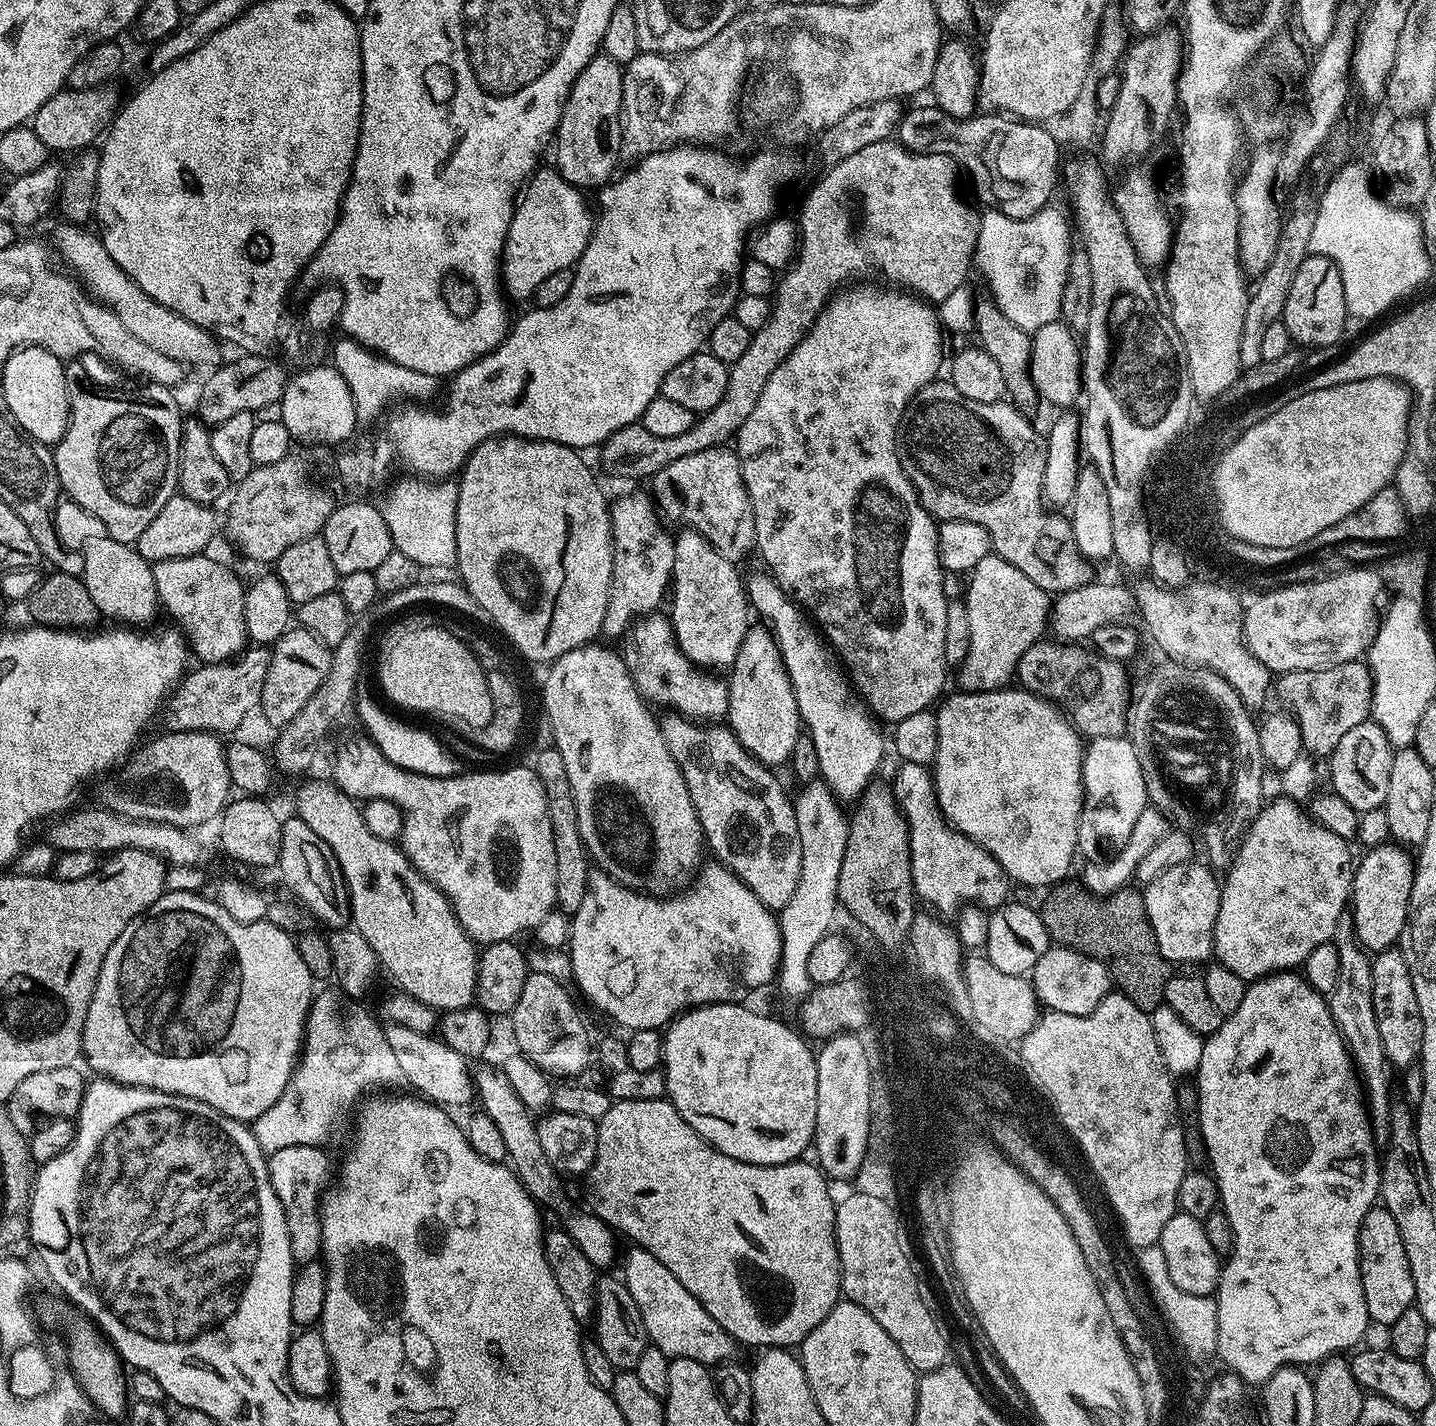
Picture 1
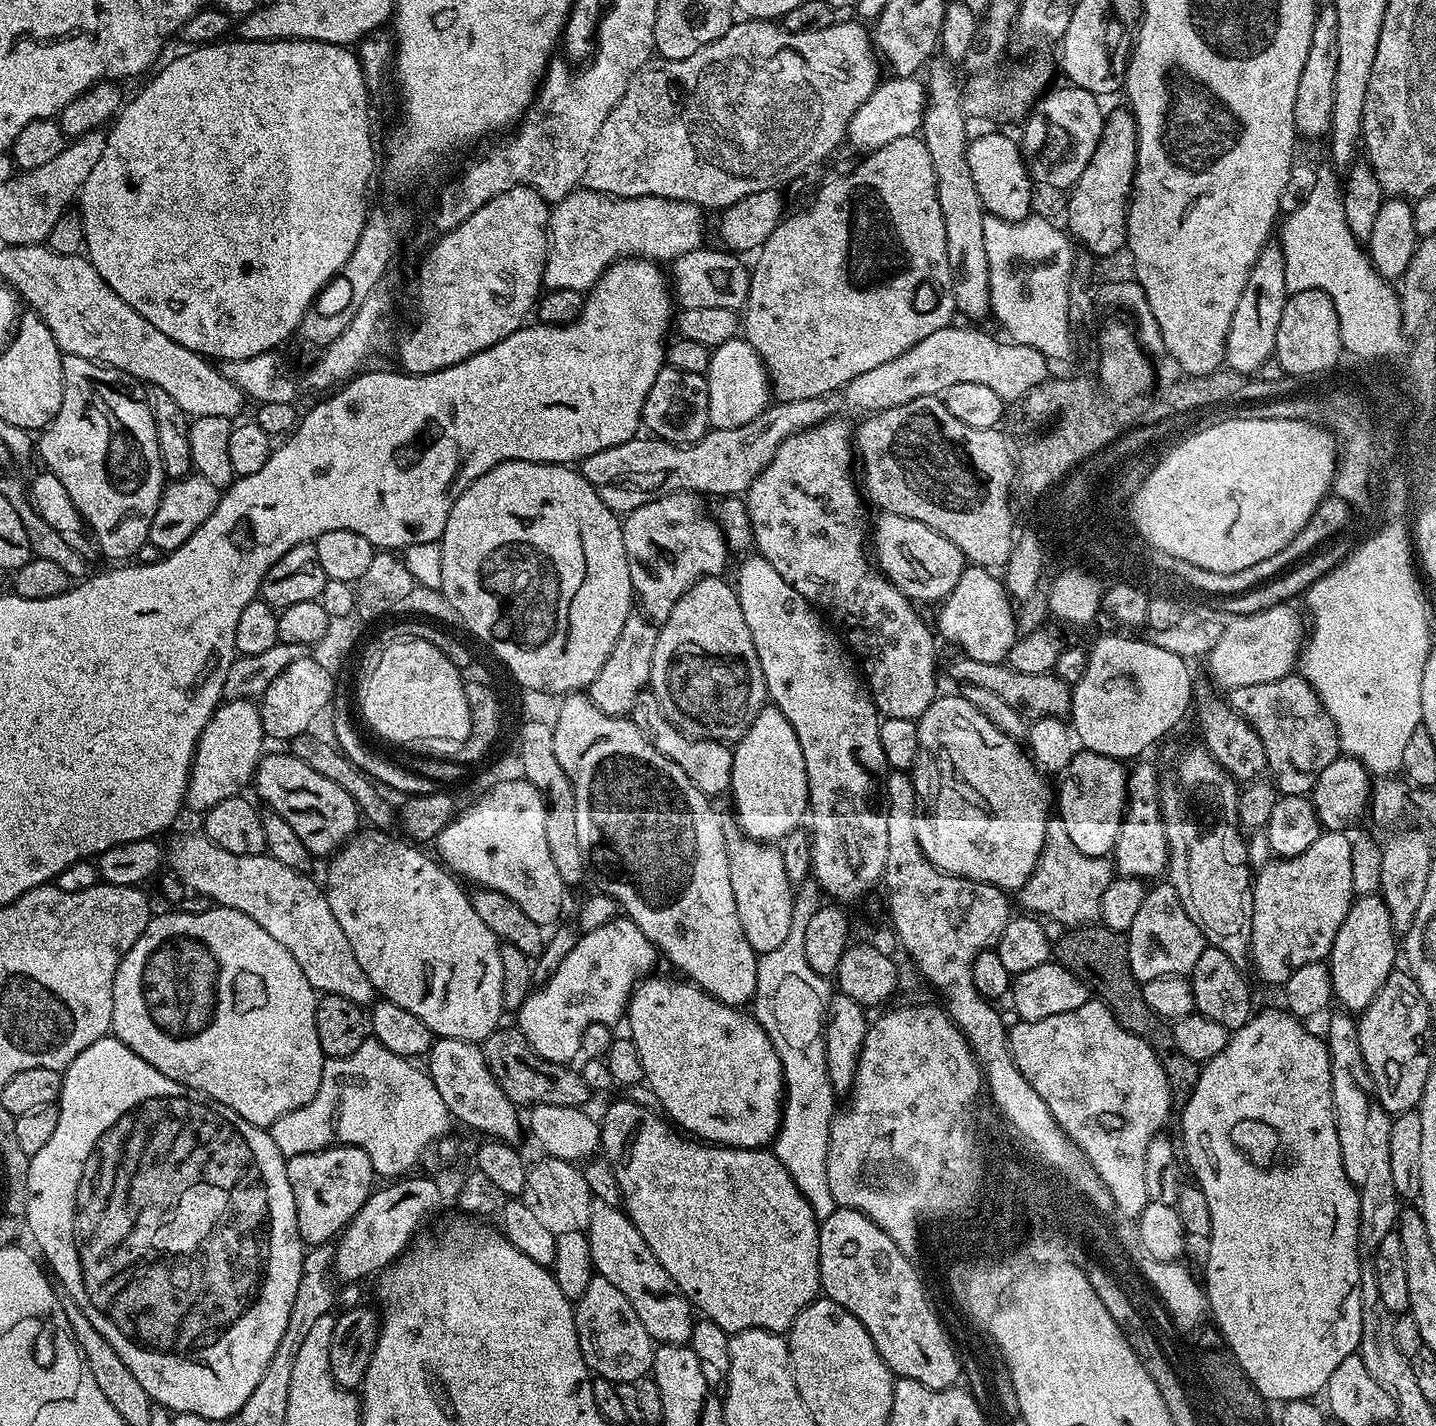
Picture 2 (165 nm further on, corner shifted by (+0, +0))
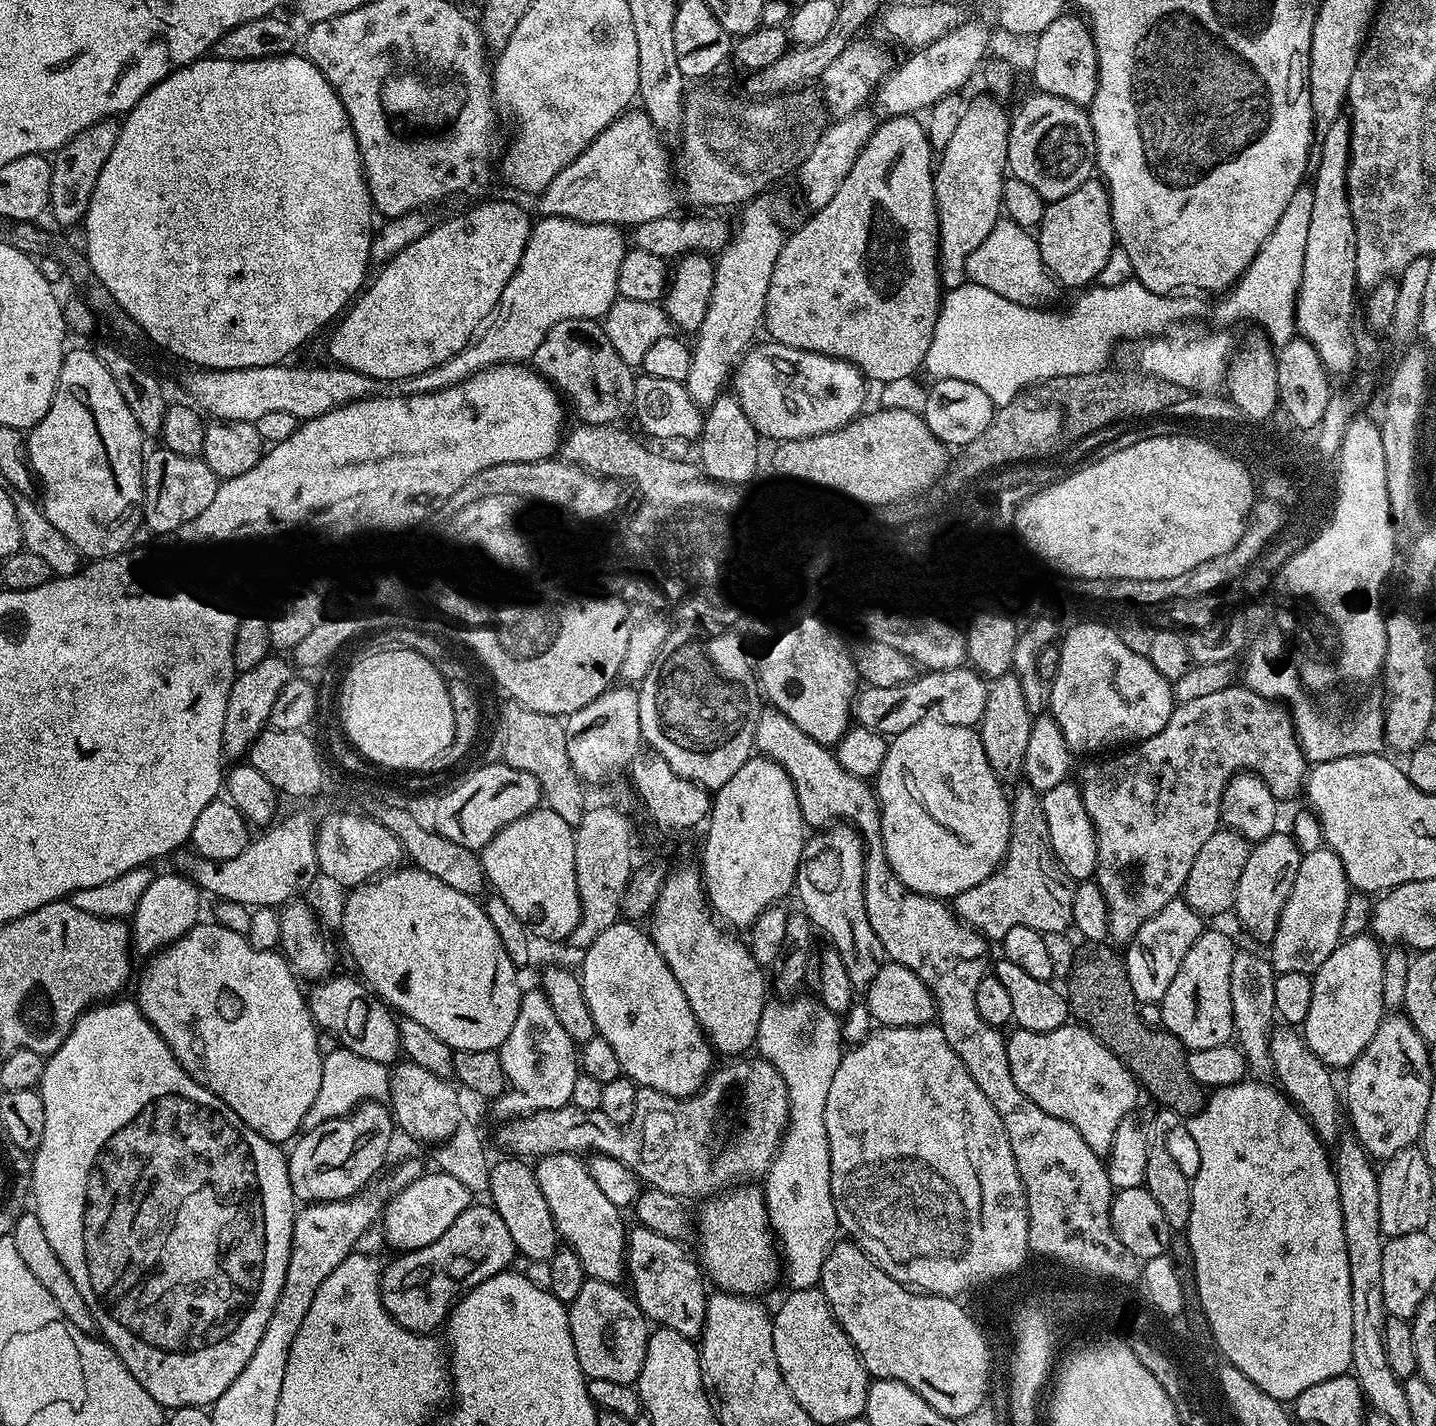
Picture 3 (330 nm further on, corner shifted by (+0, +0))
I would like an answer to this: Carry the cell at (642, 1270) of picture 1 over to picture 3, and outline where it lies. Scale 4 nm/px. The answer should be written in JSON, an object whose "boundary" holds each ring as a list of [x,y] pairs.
{"boundary":[[[559,1152],[553,1156],[542,1156],[535,1161],[536,1177],[538,1178],[538,1186],[542,1186],[542,1194],[546,1194],[546,1202],[552,1211],[552,1217],[556,1223],[556,1230],[560,1233],[561,1241],[567,1247],[571,1248],[574,1254],[578,1254],[578,1258],[582,1262],[585,1273],[593,1280],[605,1280],[611,1284],[620,1284],[626,1276],[626,1228],[624,1232],[624,1220],[621,1209],[614,1206],[614,1202],[610,1202],[610,1198],[606,1198],[606,1194],[602,1194],[602,1186],[598,1186],[598,1182],[594,1182],[592,1175],[588,1173],[587,1163],[579,1155],[570,1152]]]}

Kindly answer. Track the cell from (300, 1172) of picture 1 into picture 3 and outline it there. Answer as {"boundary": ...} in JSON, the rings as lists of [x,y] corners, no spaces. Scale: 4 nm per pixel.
{"boundary":[[[380,1102],[361,1104],[348,1116],[339,1116],[330,1122],[322,1122],[322,1126],[307,1129],[291,1145],[292,1153],[289,1151],[286,1156],[293,1197],[305,1205],[325,1204],[348,1200],[363,1192],[375,1181],[372,1179],[376,1171],[388,1156],[392,1130],[393,1113]]]}

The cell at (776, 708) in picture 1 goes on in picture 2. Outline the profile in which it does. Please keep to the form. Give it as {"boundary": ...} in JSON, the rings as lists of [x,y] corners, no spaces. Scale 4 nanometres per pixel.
{"boundary":[[[775,706],[760,709],[754,722],[732,748],[732,787],[730,797],[736,803],[735,823],[751,840],[780,842],[790,830],[801,827],[809,815],[806,758],[798,746],[794,726],[786,722]]]}

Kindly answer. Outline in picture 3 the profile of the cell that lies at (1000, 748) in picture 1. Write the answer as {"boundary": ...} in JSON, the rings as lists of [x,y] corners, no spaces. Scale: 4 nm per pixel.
{"boundary":[[[930,715],[922,722],[914,722],[914,726],[910,726],[910,730],[902,730],[897,736],[891,737],[888,753],[882,762],[882,770],[878,770],[878,774],[874,777],[874,791],[876,800],[880,803],[880,833],[884,839],[886,858],[897,878],[910,890],[914,890],[923,896],[937,898],[954,898],[958,894],[970,890],[970,886],[978,886],[978,882],[990,878],[990,874],[1004,863],[1004,855],[1010,842],[1012,805],[1009,793],[1007,791],[1004,793],[1003,787],[1005,785],[991,768],[990,762],[983,752],[980,734],[975,727],[954,726],[942,718]]]}

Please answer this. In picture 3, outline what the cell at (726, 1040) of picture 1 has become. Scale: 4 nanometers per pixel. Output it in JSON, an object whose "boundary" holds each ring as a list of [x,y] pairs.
{"boundary":[[[618,922],[610,926],[610,930],[598,934],[591,946],[583,949],[584,965],[578,969],[580,985],[586,1004],[590,1006],[590,1014],[594,1014],[596,1031],[610,1042],[623,1075],[641,1088],[653,1088],[662,1094],[681,1098],[693,1096],[704,1087],[713,1071],[714,1049],[700,1029],[690,1002],[686,1002],[686,994],[682,994],[678,978],[674,978],[670,966],[666,966],[666,958],[662,958],[651,935],[640,927],[636,922]]]}

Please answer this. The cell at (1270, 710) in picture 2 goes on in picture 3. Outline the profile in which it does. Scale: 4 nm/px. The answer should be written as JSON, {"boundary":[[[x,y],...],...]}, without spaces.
{"boundary":[[[1233,686],[1226,690],[1218,690],[1215,694],[1206,694],[1202,698],[1190,698],[1190,702],[1182,702],[1176,704],[1170,714],[1170,722],[1166,722],[1166,726],[1162,726],[1162,730],[1158,730],[1158,734],[1154,734],[1150,738],[1139,741],[1129,752],[1124,752],[1121,756],[1112,756],[1109,760],[1096,760],[1100,758],[1092,758],[1089,764],[1084,764],[1080,768],[1080,777],[1078,783],[1080,786],[1080,793],[1082,794],[1082,802],[1086,802],[1086,814],[1090,814],[1090,822],[1096,831],[1096,845],[1098,846],[1098,858],[1096,859],[1096,874],[1094,877],[1095,884],[1102,890],[1102,898],[1106,898],[1106,906],[1108,907],[1108,935],[1114,941],[1124,940],[1123,942],[1130,942],[1136,936],[1136,931],[1142,926],[1142,922],[1146,922],[1150,918],[1154,918],[1154,914],[1158,914],[1158,910],[1162,910],[1162,906],[1166,906],[1166,902],[1177,899],[1184,891],[1184,883],[1190,874],[1190,866],[1194,866],[1194,858],[1198,858],[1198,850],[1202,850],[1202,845],[1206,842],[1206,838],[1210,838],[1210,834],[1214,834],[1217,828],[1221,827],[1222,821],[1220,818],[1220,803],[1222,802],[1222,790],[1226,790],[1226,782],[1235,772],[1254,772],[1262,778],[1262,782],[1266,782],[1266,786],[1270,786],[1270,794],[1274,794],[1277,802],[1284,802],[1284,800],[1292,800],[1296,795],[1303,793],[1306,788],[1306,777],[1310,771],[1310,765],[1304,752],[1300,749],[1300,739],[1296,737],[1296,728],[1292,725],[1292,714],[1288,711],[1283,703],[1267,700],[1262,698],[1262,694],[1254,694],[1254,690],[1245,688],[1243,686]]]}

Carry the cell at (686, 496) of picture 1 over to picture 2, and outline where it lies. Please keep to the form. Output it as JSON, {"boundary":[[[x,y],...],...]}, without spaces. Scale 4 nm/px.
{"boundary":[[[675,492],[669,496],[658,498],[654,502],[646,502],[646,506],[638,506],[633,512],[627,513],[622,520],[622,542],[626,550],[626,558],[630,566],[630,582],[632,583],[632,591],[635,599],[638,601],[638,608],[643,615],[647,616],[653,622],[663,622],[668,617],[668,611],[673,608],[678,602],[678,598],[682,595],[690,585],[696,584],[705,576],[720,576],[723,573],[724,563],[730,557],[730,549],[727,540],[724,539],[724,531],[721,530],[720,525],[716,523],[711,515],[704,513],[705,501],[701,499],[697,493],[694,492]]]}

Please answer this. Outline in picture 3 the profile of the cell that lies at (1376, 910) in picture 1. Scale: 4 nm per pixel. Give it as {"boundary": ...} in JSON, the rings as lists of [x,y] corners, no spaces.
{"boundary":[[[1371,934],[1341,940],[1311,977],[1314,998],[1310,998],[1310,1014],[1302,1025],[1302,1037],[1309,1050],[1329,1069],[1347,1069],[1366,1050],[1374,1030],[1378,1030],[1386,1011],[1383,1008],[1383,964],[1385,949]]]}

